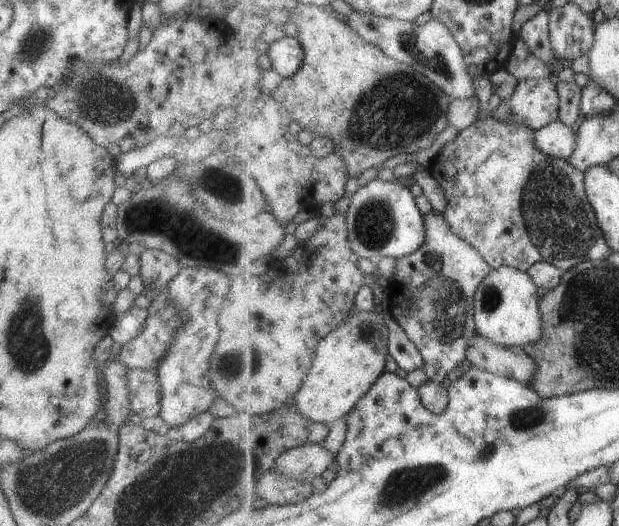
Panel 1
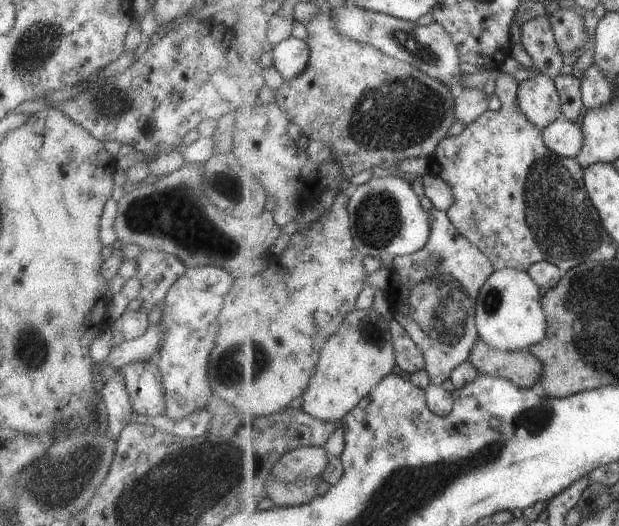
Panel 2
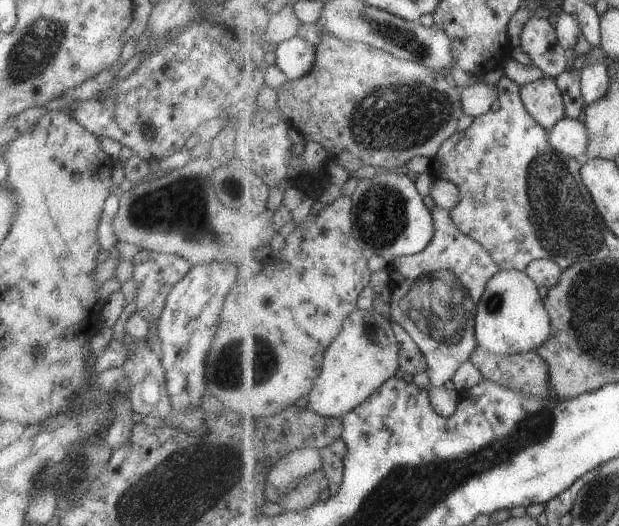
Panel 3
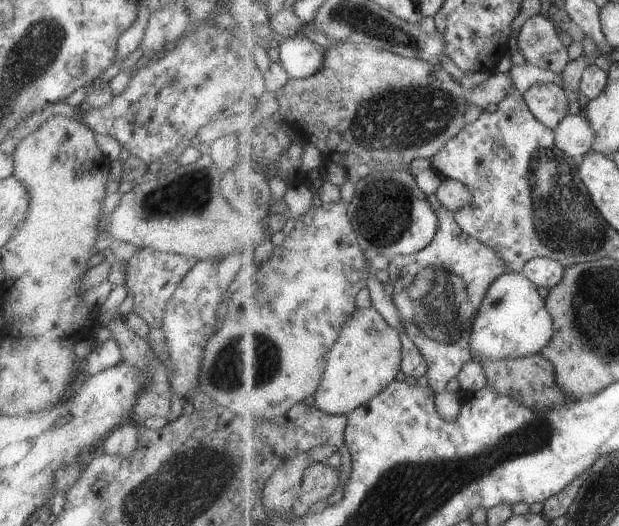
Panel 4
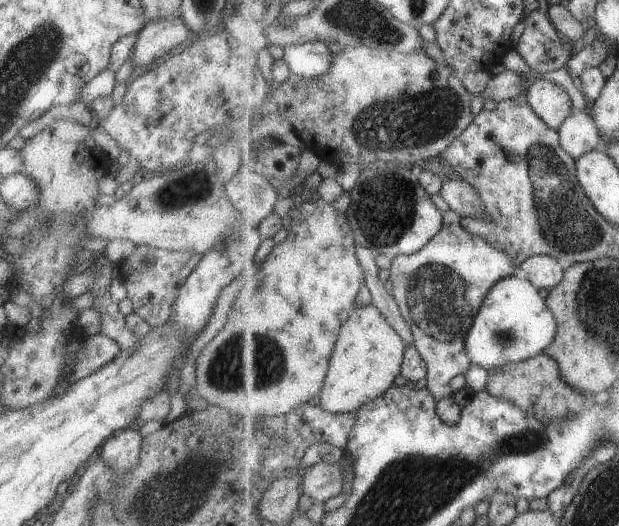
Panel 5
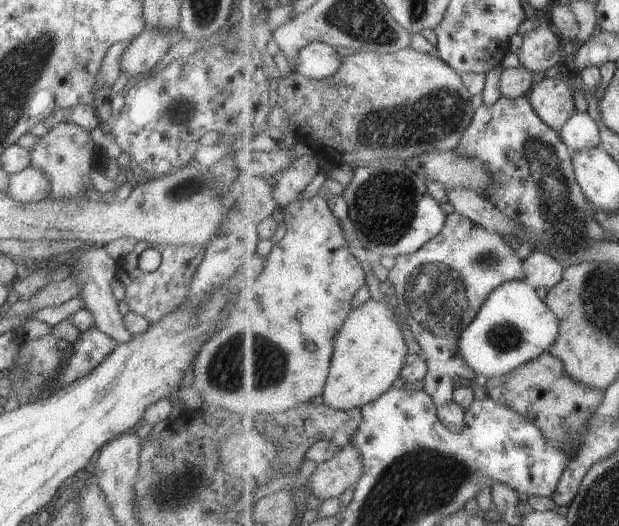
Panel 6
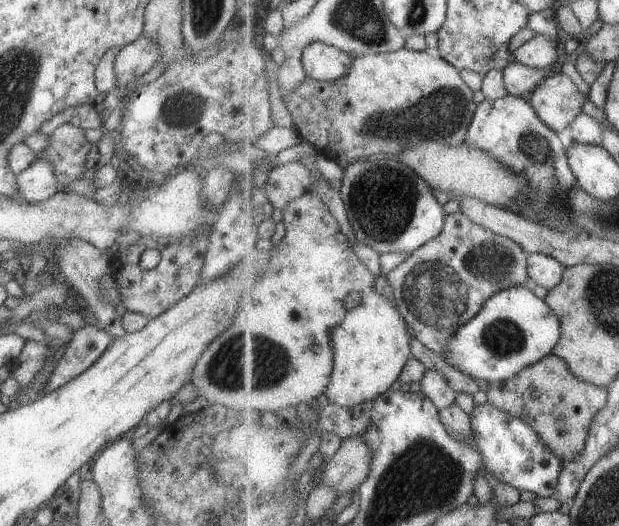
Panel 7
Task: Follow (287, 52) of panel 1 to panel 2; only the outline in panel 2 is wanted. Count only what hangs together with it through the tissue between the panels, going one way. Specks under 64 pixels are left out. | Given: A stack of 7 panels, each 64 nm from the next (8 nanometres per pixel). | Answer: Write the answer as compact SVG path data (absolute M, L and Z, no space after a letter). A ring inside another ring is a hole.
M293 36L268 49L268 62L277 67L286 79L297 78L305 72L311 60L307 41Z

